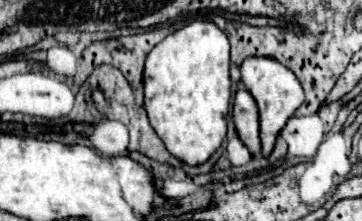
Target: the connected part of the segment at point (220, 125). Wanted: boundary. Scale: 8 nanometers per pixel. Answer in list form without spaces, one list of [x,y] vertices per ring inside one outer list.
[[[194,19],[170,33],[148,53],[144,69],[144,109],[156,135],[174,157],[188,165],[198,165],[222,145],[226,137],[226,113],[230,109],[230,85],[230,41],[212,21]]]

